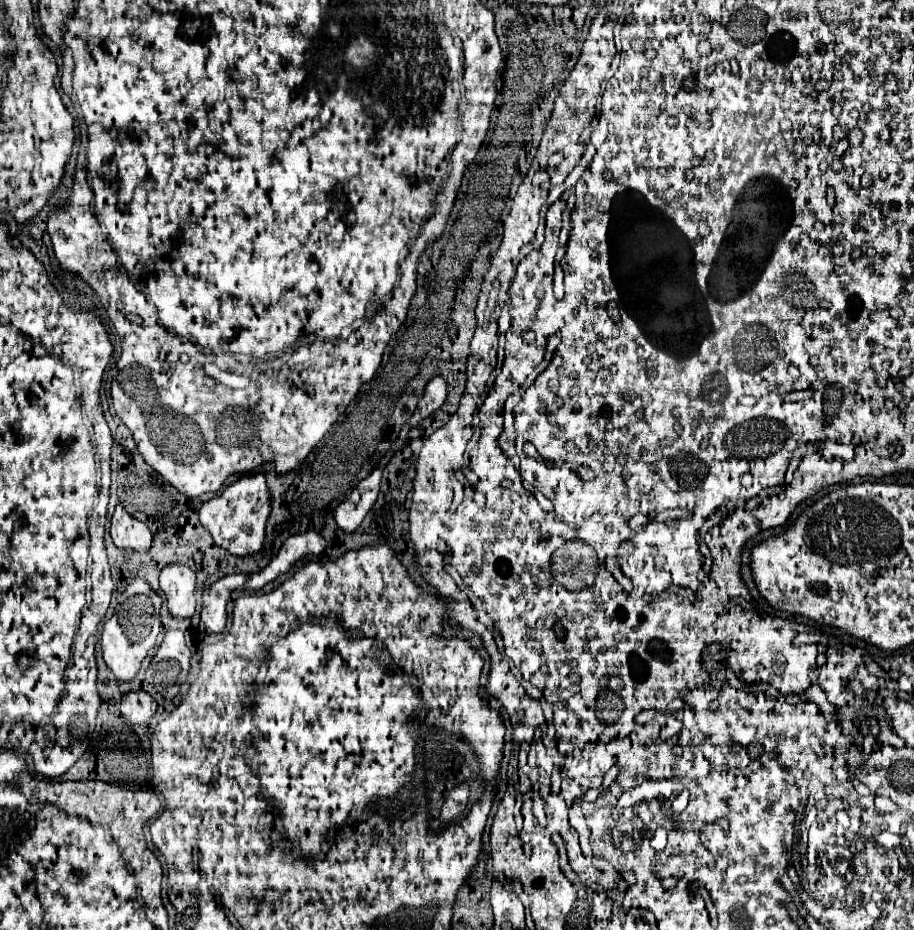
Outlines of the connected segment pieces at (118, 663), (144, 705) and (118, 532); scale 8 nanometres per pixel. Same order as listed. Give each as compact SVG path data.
M131 577L131 583L121 593L121 601L115 607L115 613L111 619L105 621L101 631L101 651L105 665L113 671L113 675L119 681L131 681L139 669L147 653L155 647L157 635L159 635L159 607L161 607L161 595L155 593L149 583L145 583L141 577Z
M131 691L121 699L121 715L127 723L135 723L135 725L149 723L155 711L157 711L157 703L145 691Z
M117 505L111 519L113 543L123 551L147 553L151 549L151 531L145 523L133 519L121 505Z

